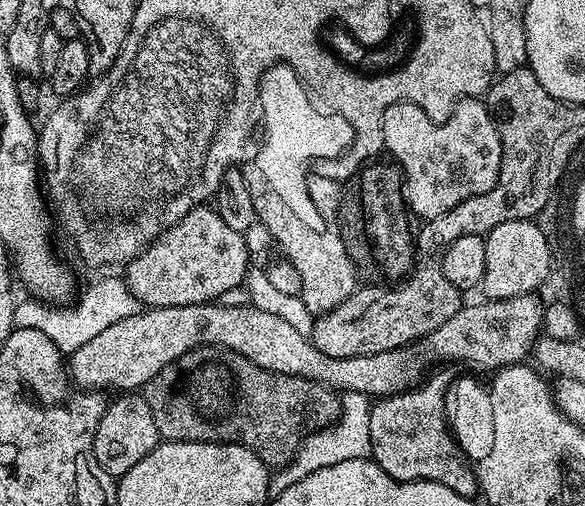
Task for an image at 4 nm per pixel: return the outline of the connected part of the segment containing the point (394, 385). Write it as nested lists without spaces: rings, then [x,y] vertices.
[[[529,294],[505,300],[485,299],[484,304],[465,303],[458,310],[458,314],[454,314],[454,318],[450,318],[450,322],[442,322],[442,326],[438,326],[438,330],[434,330],[423,340],[406,348],[386,350],[382,354],[366,354],[358,358],[330,358],[314,347],[309,337],[298,334],[297,330],[294,330],[285,319],[253,306],[243,308],[240,304],[213,302],[194,306],[144,308],[130,318],[122,318],[122,322],[114,322],[114,326],[102,330],[102,334],[90,338],[90,342],[86,342],[86,346],[78,346],[78,350],[74,350],[67,357],[66,367],[71,383],[77,389],[120,388],[116,390],[128,394],[133,390],[143,389],[144,385],[150,383],[166,365],[173,364],[175,360],[182,358],[182,354],[186,354],[190,350],[229,348],[232,352],[242,354],[242,358],[250,358],[250,362],[254,362],[254,366],[262,366],[262,370],[313,380],[340,394],[361,392],[370,398],[383,398],[406,392],[409,388],[414,388],[421,383],[426,376],[424,363],[427,360],[440,360],[436,362],[457,360],[458,363],[469,364],[472,368],[492,368],[491,370],[499,370],[511,364],[527,361],[530,353],[536,347],[536,339],[542,335],[544,326],[546,304],[538,297],[539,295]]]

